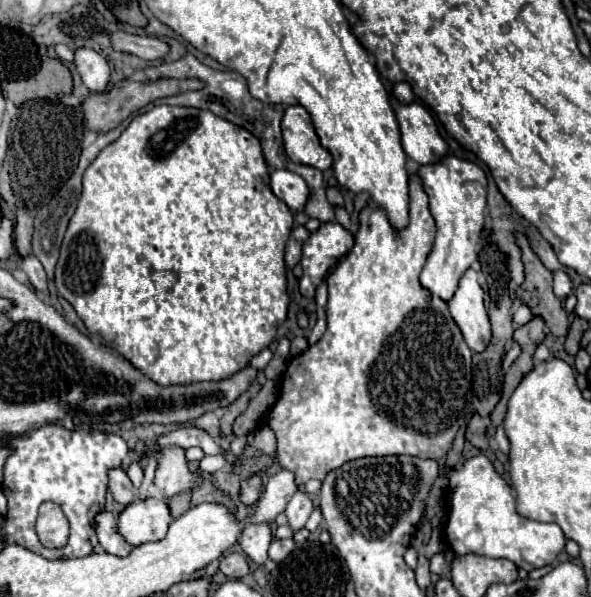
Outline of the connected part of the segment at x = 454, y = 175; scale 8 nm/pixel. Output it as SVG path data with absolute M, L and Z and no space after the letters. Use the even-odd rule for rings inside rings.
M450 155L436 165L420 167L418 175L422 177L424 191L430 197L430 213L436 221L434 247L420 273L420 283L432 291L432 295L440 295L448 301L456 291L460 275L476 261L478 255L486 207L486 173L476 163Z

